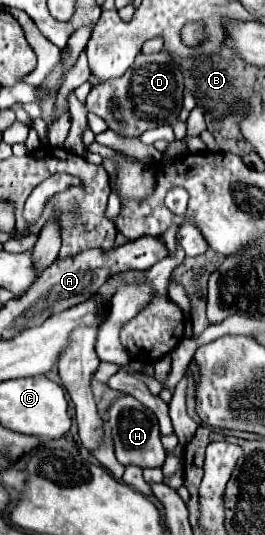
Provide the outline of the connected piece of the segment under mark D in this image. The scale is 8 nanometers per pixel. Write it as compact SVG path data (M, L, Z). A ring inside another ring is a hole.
M161 50L155 54L139 54L133 66L121 76L111 78L99 86L93 86L87 102L87 110L101 116L109 130L125 136L125 138L139 138L145 130L157 128L163 124L173 124L179 118L183 108L183 74L177 62ZM135 72L135 80L133 80Z

